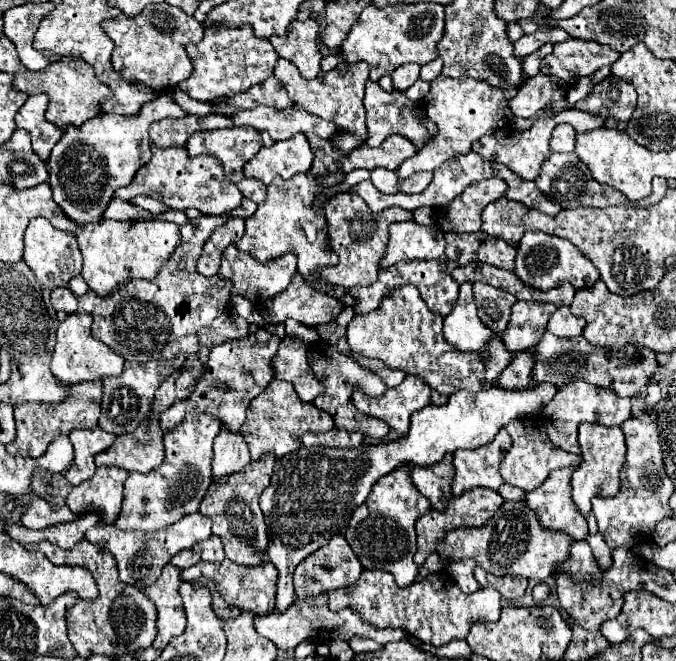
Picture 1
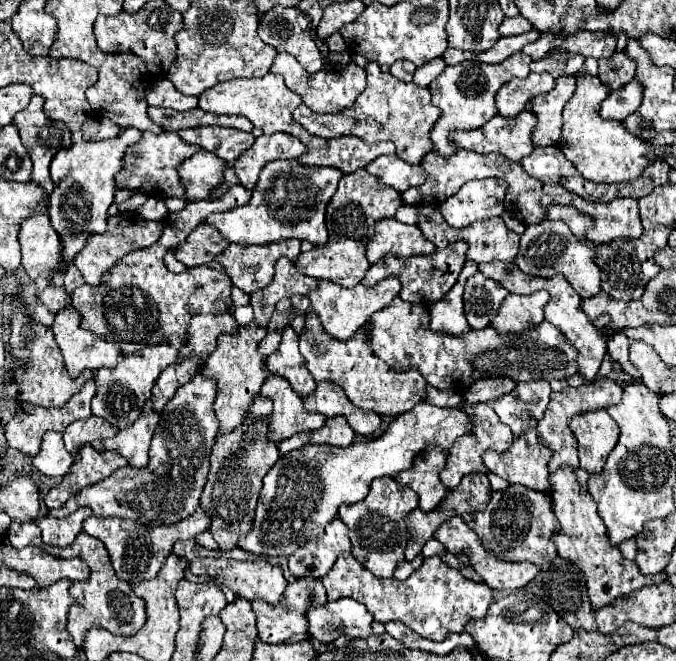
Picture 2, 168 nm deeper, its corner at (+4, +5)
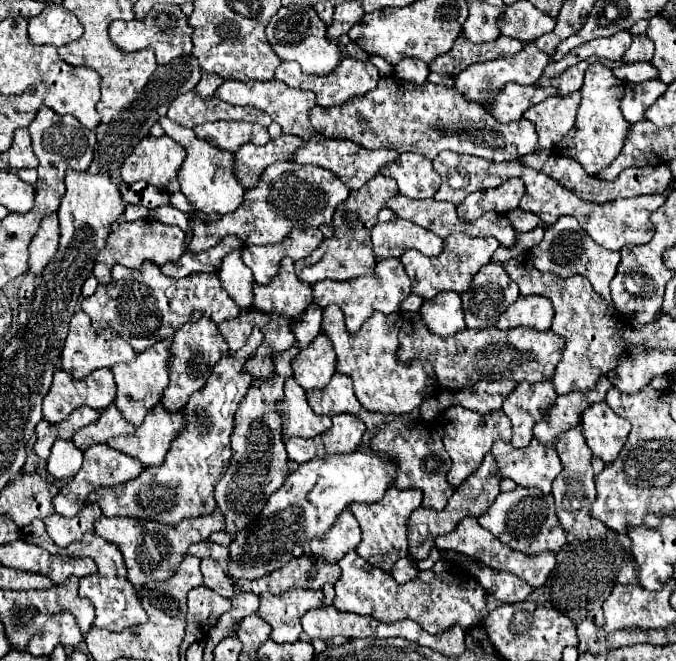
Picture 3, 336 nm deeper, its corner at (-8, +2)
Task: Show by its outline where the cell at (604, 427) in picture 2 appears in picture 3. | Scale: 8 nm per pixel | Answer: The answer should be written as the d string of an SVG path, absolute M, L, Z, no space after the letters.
M606 403L590 405L582 413L582 435L592 449L592 457L602 459L606 465L618 457L628 433L630 423L616 415Z

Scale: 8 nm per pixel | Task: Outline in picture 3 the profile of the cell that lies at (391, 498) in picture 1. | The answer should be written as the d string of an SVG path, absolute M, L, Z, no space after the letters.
M390 487L380 501L374 505L362 505L362 503L352 503L350 511L360 523L362 529L362 541L356 547L356 553L364 557L370 565L384 569L386 573L392 571L392 565L408 555L408 517L412 515L414 509L422 507L422 493L418 489L396 489Z

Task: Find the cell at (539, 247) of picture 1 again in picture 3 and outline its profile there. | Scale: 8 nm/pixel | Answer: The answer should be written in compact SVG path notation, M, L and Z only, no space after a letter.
M560 217L552 227L548 227L544 233L544 239L530 249L530 259L536 265L536 269L556 273L562 279L572 277L572 275L588 277L592 287L596 289L596 293L600 297L604 297L604 301L612 301L608 285L616 275L616 267L620 263L620 253L608 251L602 245L596 245L596 241L592 241L592 237L588 237L588 233L584 233L584 229L580 227L580 223L574 217Z

